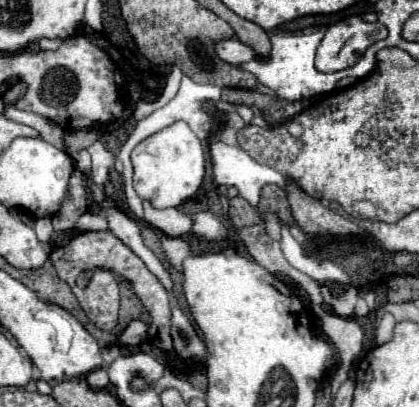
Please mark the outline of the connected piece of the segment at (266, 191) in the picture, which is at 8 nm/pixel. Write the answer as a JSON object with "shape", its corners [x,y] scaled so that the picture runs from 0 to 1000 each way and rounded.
{"shape":[[[635,455],[625,464],[625,484],[621,484],[621,499],[616,499],[611,514],[621,514],[621,518],[659,518],[663,533],[673,538],[673,548],[702,548],[683,469],[668,464],[663,455]]]}

